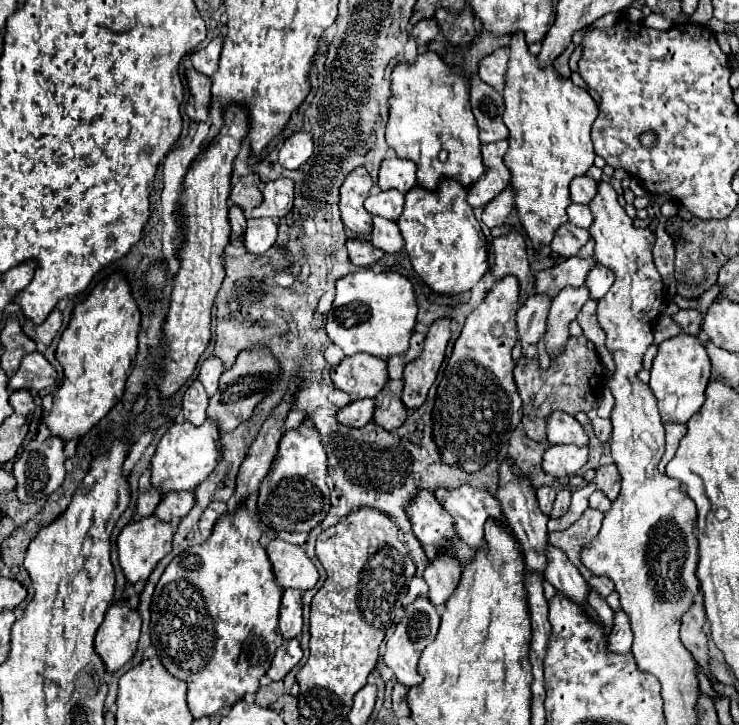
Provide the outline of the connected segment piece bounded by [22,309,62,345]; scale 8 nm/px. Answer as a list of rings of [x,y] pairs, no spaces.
[[[54,309],[42,325],[32,325],[30,321],[26,321],[22,329],[24,329],[24,333],[26,333],[30,339],[42,341],[44,345],[50,345],[50,343],[54,341],[54,337],[56,337],[60,325],[62,325],[62,313],[60,313],[58,309]]]

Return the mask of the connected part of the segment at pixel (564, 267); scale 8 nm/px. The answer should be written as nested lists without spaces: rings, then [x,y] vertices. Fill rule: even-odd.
[[[570,257],[562,263],[554,265],[552,269],[538,271],[534,289],[540,295],[556,297],[564,287],[580,287],[580,285],[584,285],[584,279],[594,263],[596,263],[594,259],[582,261],[578,257]]]

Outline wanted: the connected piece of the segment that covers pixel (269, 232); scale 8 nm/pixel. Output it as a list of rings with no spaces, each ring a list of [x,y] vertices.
[[[248,219],[248,227],[244,231],[244,247],[252,255],[266,253],[276,243],[278,227],[274,219]]]

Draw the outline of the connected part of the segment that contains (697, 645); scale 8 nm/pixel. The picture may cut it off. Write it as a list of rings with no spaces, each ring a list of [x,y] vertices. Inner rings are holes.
[[[694,601],[692,609],[688,609],[682,615],[680,639],[682,639],[684,647],[694,655],[694,659],[700,663],[700,667],[704,669],[708,679],[714,681],[714,677],[708,671],[708,635],[704,633],[704,623],[706,623],[704,607],[700,601]]]

